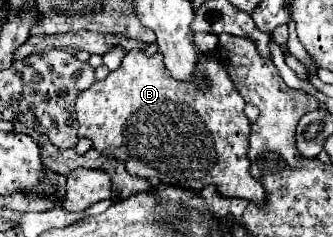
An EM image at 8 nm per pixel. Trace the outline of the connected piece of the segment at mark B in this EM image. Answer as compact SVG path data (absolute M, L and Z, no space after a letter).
M132 49L124 55L122 59L122 65L116 69L116 71L110 71L108 77L104 81L96 81L92 87L88 87L86 91L82 91L78 97L76 97L76 119L80 123L80 129L78 129L78 135L80 137L88 137L92 141L92 147L98 151L98 153L108 153L112 155L114 159L122 161L126 165L126 171L130 175L138 175L138 177L144 177L144 179L152 179L152 177L158 177L162 183L166 185L174 185L174 187L182 187L182 189L190 189L194 193L200 193L206 185L214 185L216 191L222 195L222 197L238 197L238 199L246 199L254 205L266 205L266 191L262 187L262 183L258 179L254 179L250 175L250 161L248 161L248 137L250 137L250 119L246 119L246 113L244 113L244 99L242 95L236 91L234 83L230 81L226 69L214 61L214 59L204 59L198 63L198 75L206 79L206 87L200 89L196 85L186 85L184 81L176 81L174 77L170 77L168 69L164 67L164 61L162 61L162 55L160 53L154 53L152 57L146 57L142 51L138 49Z

